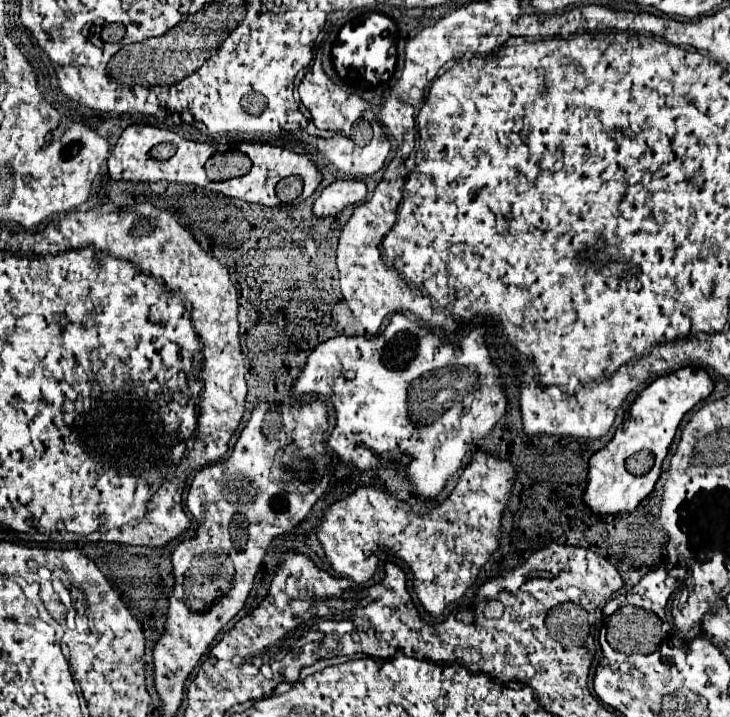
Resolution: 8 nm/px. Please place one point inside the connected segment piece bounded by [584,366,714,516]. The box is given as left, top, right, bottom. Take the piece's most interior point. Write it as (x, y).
(651, 422)

